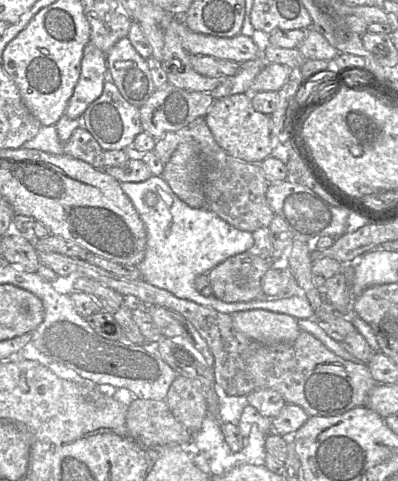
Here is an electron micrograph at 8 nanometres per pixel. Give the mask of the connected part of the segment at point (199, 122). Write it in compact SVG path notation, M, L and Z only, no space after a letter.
M197 118L182 129L168 132L157 139L154 152L165 165L178 145L184 142L194 143L200 150L206 208L241 231L253 233L257 229L269 227L275 214L266 201L270 184L264 177L260 164L243 162L230 156L217 144L204 118Z

